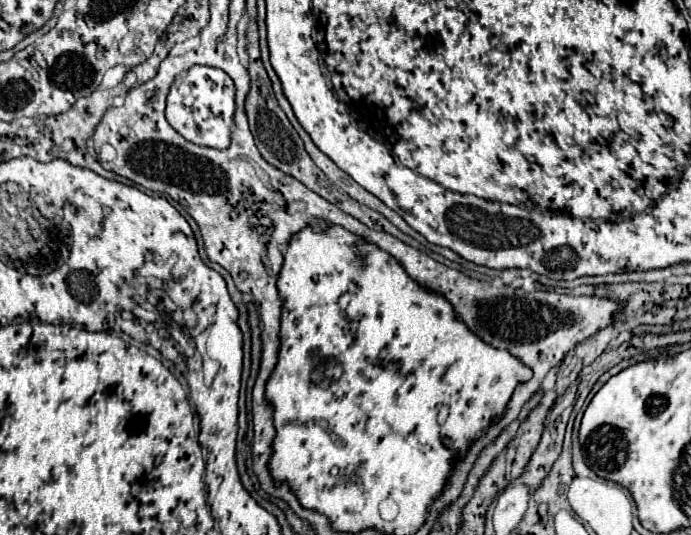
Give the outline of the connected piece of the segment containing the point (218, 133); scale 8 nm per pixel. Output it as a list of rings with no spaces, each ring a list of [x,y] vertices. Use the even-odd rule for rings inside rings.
[[[194,65],[176,79],[166,99],[167,121],[180,135],[196,145],[226,149],[230,145],[230,133],[236,111],[236,87],[230,75],[216,67]],[[212,109],[212,111],[210,111]]]

